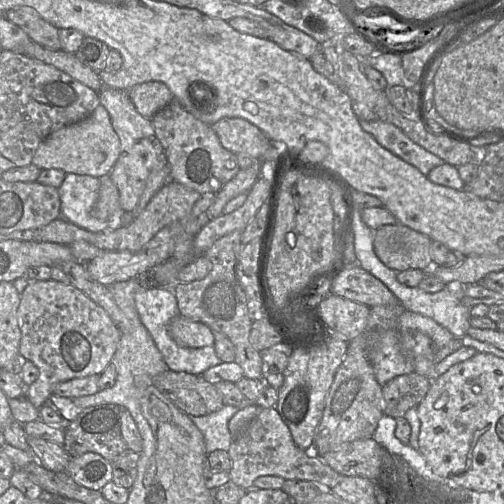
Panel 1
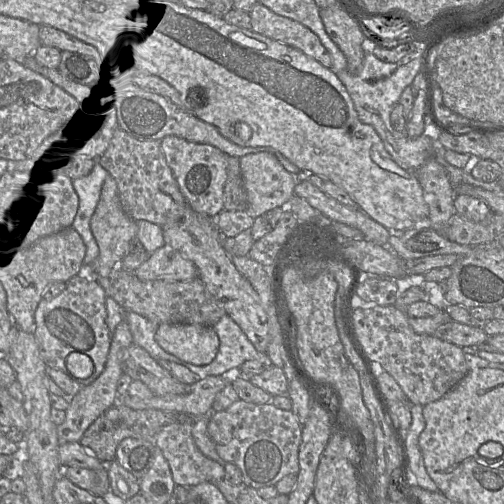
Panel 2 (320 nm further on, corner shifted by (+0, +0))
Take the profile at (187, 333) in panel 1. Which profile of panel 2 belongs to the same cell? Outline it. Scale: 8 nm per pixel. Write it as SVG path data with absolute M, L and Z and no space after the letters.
M162 323L158 324L155 340L166 352L197 366L211 363L219 349L212 326Z

